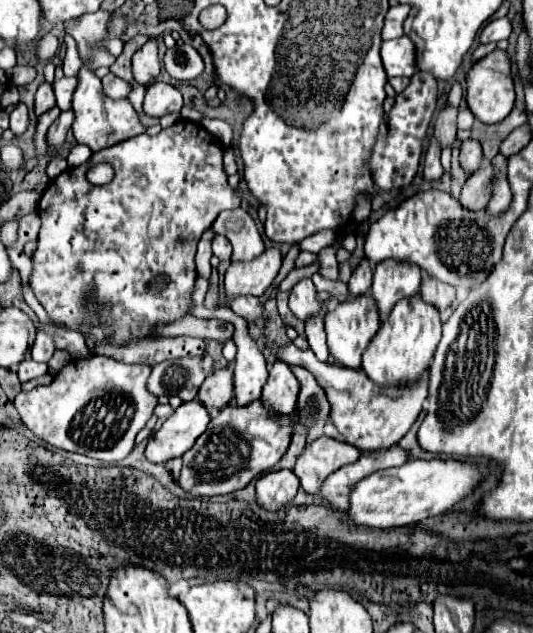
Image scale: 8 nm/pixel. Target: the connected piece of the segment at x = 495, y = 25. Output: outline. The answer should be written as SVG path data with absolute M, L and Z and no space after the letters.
M508 17L494 19L494 21L490 21L490 23L482 29L480 43L490 43L490 41L502 41L502 39L508 39L510 33L512 33L512 23L510 23Z

